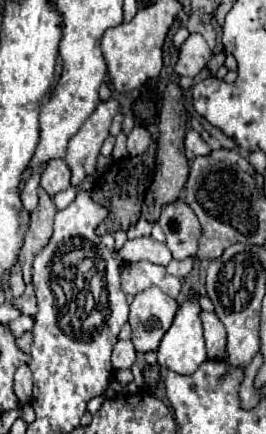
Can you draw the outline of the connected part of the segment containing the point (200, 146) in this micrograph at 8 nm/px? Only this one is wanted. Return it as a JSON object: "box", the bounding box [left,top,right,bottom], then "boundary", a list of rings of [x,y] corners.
{"box":[186,130,210,162],"boundary":[[[196,130],[186,132],[186,158],[192,162],[196,156],[210,154],[210,146],[202,140],[202,136]]]}

